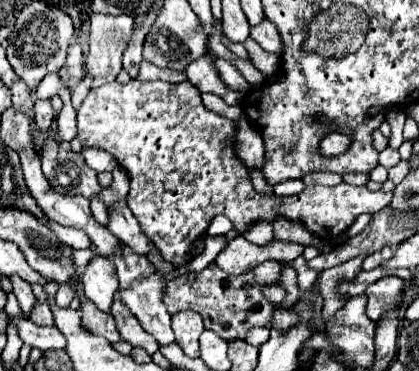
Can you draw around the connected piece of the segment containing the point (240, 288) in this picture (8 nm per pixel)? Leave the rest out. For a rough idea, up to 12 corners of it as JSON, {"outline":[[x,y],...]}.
{"outline":[[215,263],[169,281],[169,315],[197,311],[225,341],[267,327],[253,277]]}

